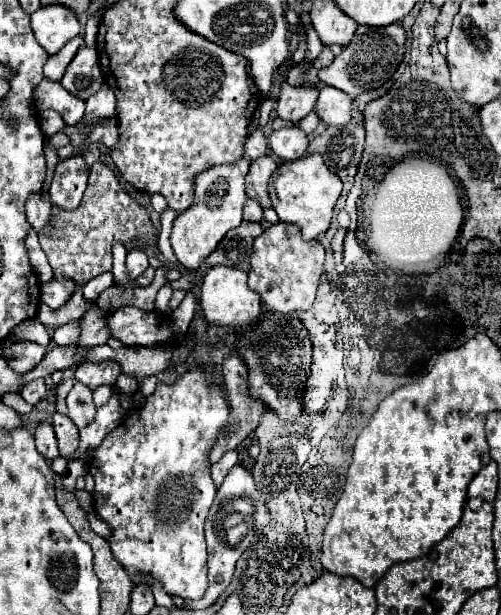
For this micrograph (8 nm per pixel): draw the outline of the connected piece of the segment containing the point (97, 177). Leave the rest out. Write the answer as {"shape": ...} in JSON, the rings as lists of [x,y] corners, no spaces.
{"shape":[[[95,162],[89,172],[89,184],[81,206],[73,212],[53,208],[53,220],[49,220],[49,228],[41,232],[39,242],[55,278],[71,278],[83,284],[111,270],[111,244],[115,240],[121,240],[123,244],[153,244],[155,228],[145,208],[127,196],[117,176],[103,162]]]}

